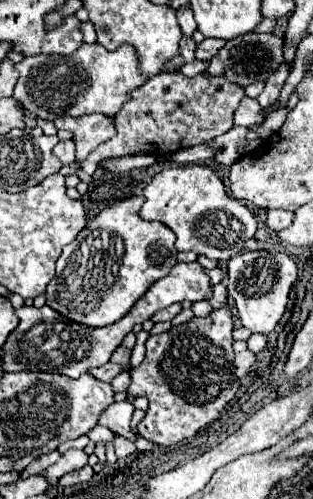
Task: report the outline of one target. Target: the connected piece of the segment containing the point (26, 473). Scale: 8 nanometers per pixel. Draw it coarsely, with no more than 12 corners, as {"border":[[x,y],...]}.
{"border":[[58,451],[34,459],[24,471],[24,477],[32,477],[46,471],[58,461]]}

